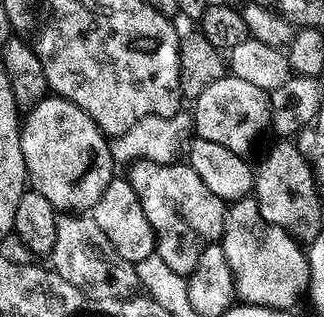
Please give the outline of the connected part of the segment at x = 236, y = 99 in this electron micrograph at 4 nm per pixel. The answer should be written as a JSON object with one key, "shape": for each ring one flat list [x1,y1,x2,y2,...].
{"shape":[[232,74,221,76,219,82,211,82,211,86,207,86,203,94,196,96,192,104,192,131,200,139,219,142,219,146,227,146,227,150,232,152,248,153,253,139,271,124,269,93,259,90,259,86,251,86,251,82,243,82,243,78]]}

